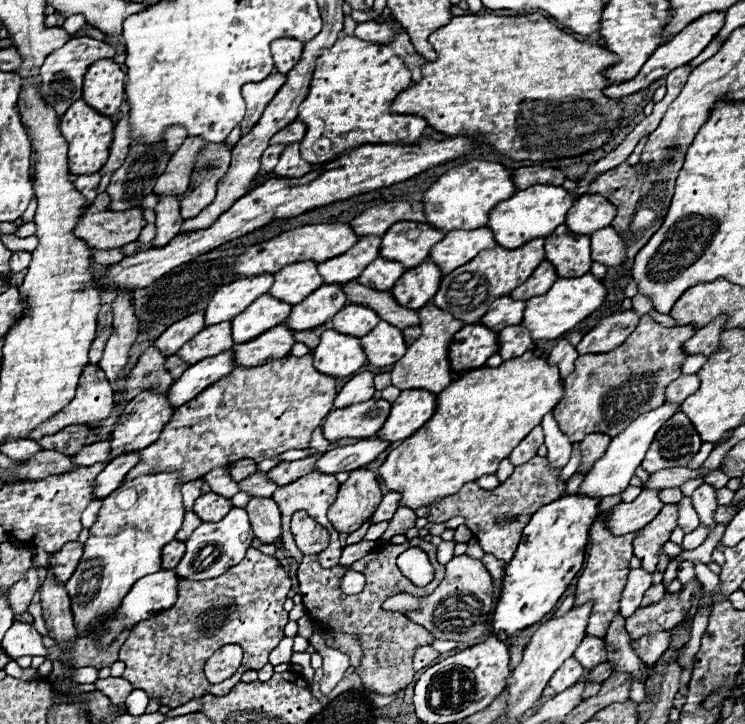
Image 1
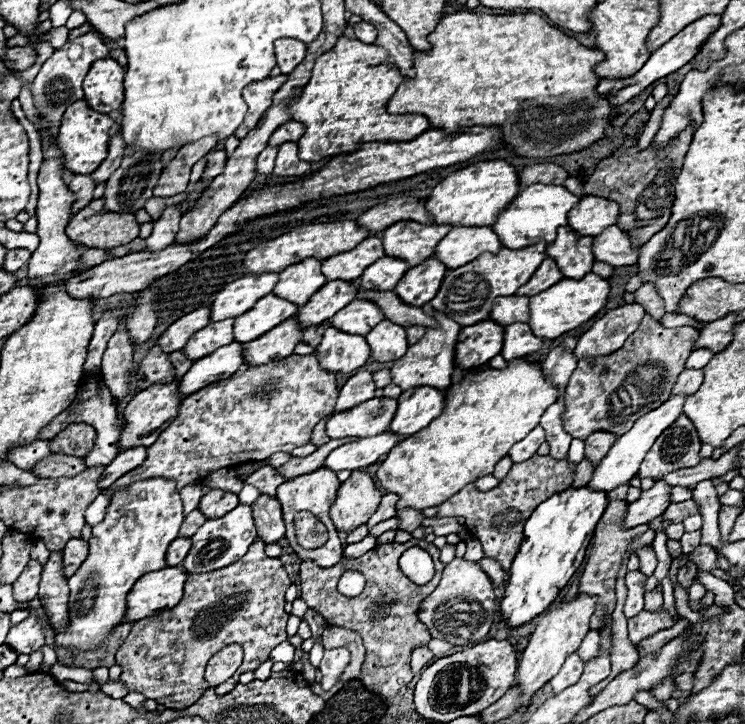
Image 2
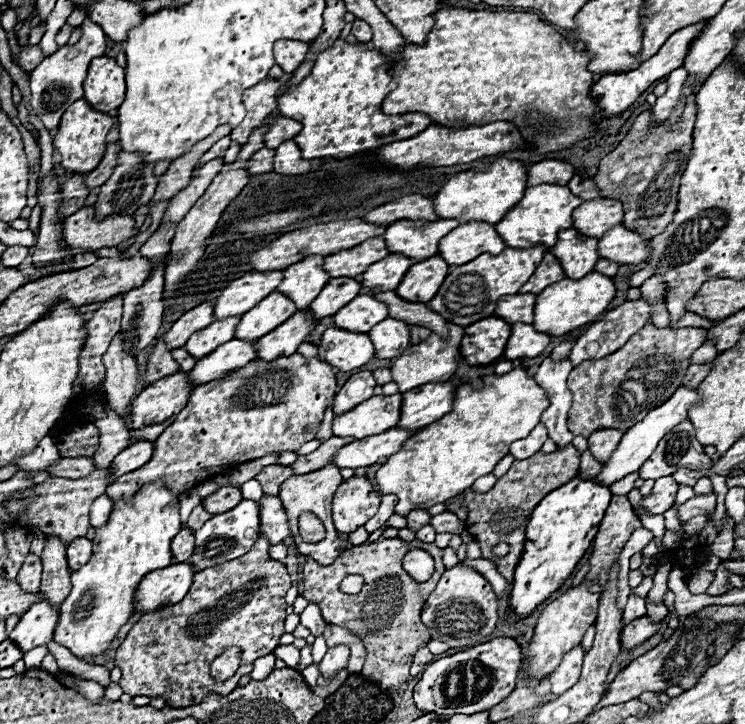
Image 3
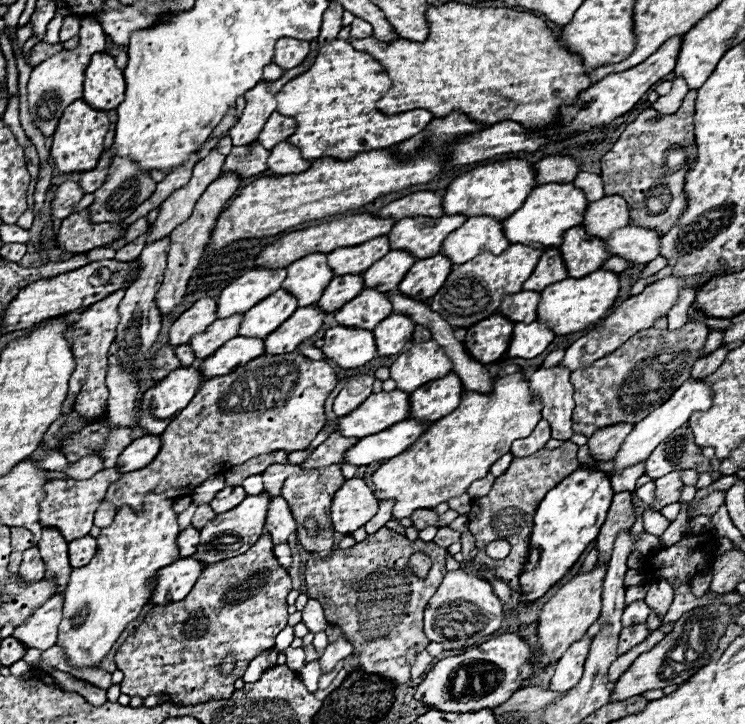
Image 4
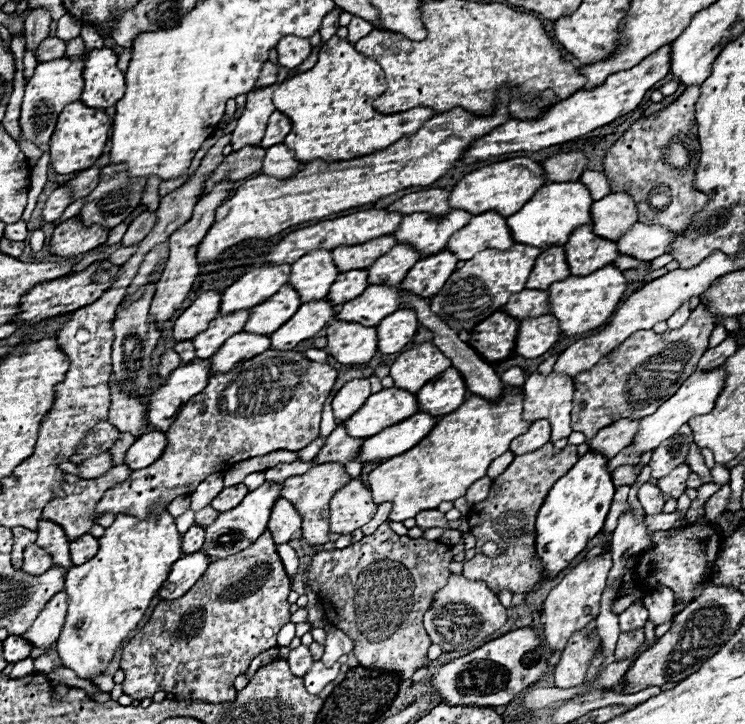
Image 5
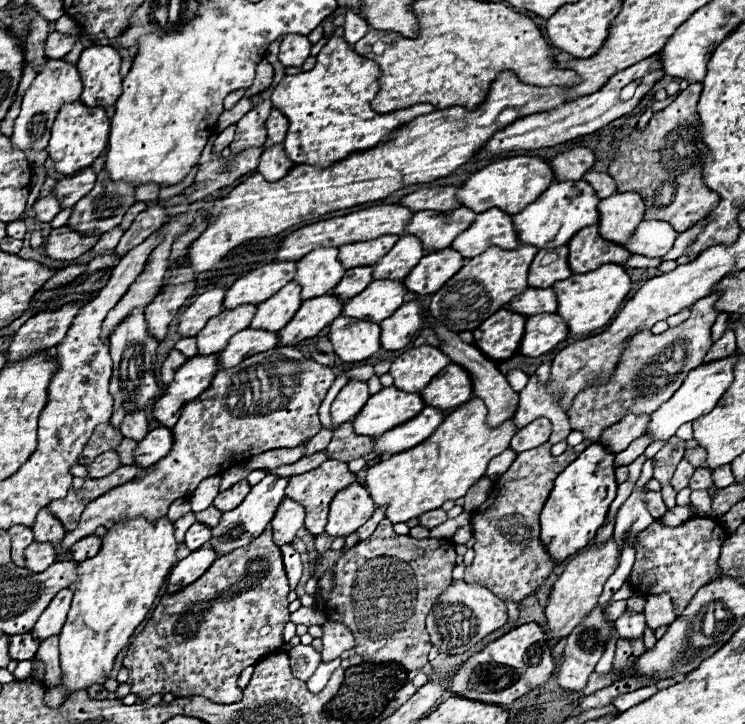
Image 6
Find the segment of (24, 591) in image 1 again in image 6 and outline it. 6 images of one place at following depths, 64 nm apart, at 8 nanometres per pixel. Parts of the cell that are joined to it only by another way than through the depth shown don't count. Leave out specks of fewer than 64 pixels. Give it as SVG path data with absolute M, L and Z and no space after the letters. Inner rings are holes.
M32 542L26 550L26 562L28 570L32 572L44 572L52 562L56 560L56 550L52 542Z

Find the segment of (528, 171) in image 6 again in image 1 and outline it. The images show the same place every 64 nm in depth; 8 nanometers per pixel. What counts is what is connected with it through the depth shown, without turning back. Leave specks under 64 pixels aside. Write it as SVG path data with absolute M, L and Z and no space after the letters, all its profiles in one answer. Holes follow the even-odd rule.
M472 160L468 164L462 164L454 170L448 170L442 178L438 178L426 192L424 192L424 214L426 220L434 228L442 230L472 230L482 228L488 224L490 212L500 202L514 196L516 186L512 180L512 172L506 170L498 162L486 162L486 160Z

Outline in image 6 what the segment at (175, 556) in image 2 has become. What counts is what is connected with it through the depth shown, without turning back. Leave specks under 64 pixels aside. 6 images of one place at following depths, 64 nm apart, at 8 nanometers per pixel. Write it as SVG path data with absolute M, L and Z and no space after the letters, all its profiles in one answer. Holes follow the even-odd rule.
M196 522L196 524L192 524L190 530L186 532L184 544L186 544L190 550L196 550L196 548L200 548L204 542L208 542L210 538L212 538L212 530L210 530L208 526Z

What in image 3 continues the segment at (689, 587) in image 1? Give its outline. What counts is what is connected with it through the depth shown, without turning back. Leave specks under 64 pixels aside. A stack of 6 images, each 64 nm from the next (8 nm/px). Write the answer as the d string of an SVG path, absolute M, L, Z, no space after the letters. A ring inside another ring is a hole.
M644 616L644 618L640 618L640 622L630 622L628 626L624 626L620 644L622 644L622 648L630 650L630 648L642 644L644 640L648 640L652 634L656 634L658 628L660 628L660 624L652 624L650 618Z

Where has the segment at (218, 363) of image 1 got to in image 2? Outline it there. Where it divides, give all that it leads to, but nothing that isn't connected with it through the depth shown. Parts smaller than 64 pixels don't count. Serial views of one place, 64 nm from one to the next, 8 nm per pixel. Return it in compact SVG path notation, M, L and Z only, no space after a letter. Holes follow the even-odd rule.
M242 342L226 344L192 364L192 368L180 380L180 394L188 396L212 382L224 380L232 372L236 372L244 362L246 360L244 360Z

